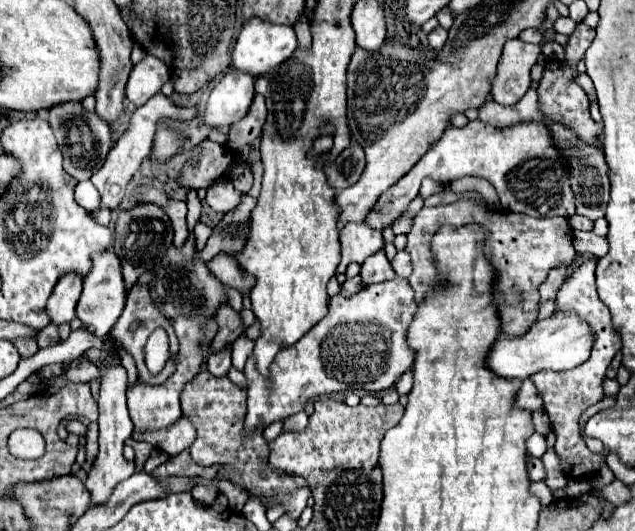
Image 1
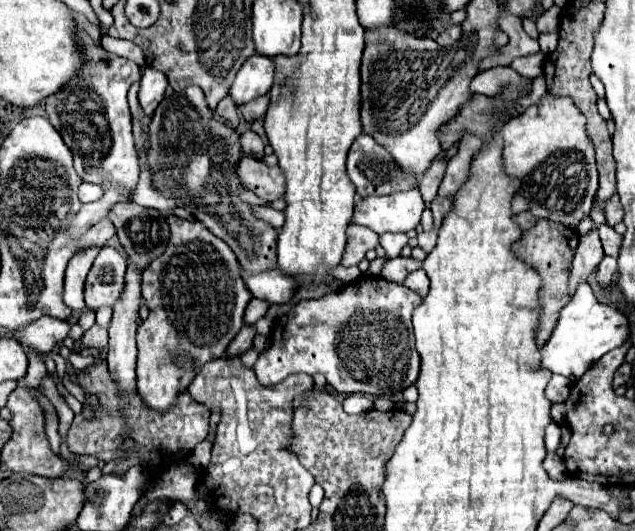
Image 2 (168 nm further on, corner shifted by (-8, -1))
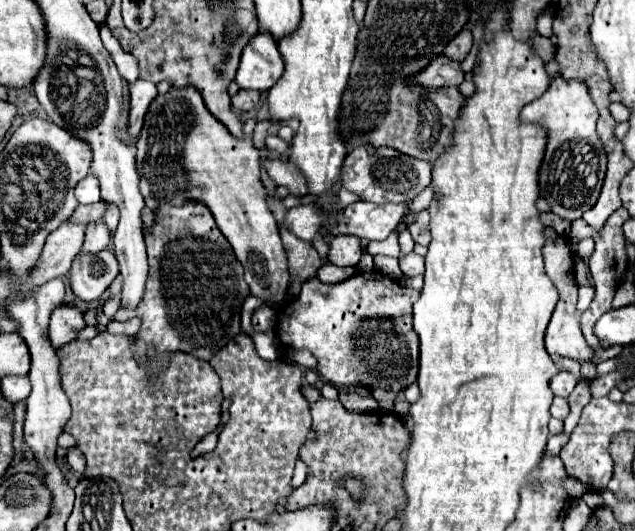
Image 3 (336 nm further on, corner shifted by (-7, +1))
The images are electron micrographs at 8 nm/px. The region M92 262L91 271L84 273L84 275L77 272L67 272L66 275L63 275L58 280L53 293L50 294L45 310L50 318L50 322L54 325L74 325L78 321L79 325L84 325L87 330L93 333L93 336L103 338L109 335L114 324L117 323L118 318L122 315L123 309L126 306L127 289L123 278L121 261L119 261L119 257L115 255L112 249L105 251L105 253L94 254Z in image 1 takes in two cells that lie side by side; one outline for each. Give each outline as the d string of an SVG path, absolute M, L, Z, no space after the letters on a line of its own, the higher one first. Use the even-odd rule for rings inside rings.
M113 250L97 253L92 257L91 271L83 275L83 290L76 305L77 321L96 337L106 337L117 323L126 306L127 289L119 257Z
M67 272L58 280L45 307L51 323L57 326L76 323L76 305L82 290L82 273Z

